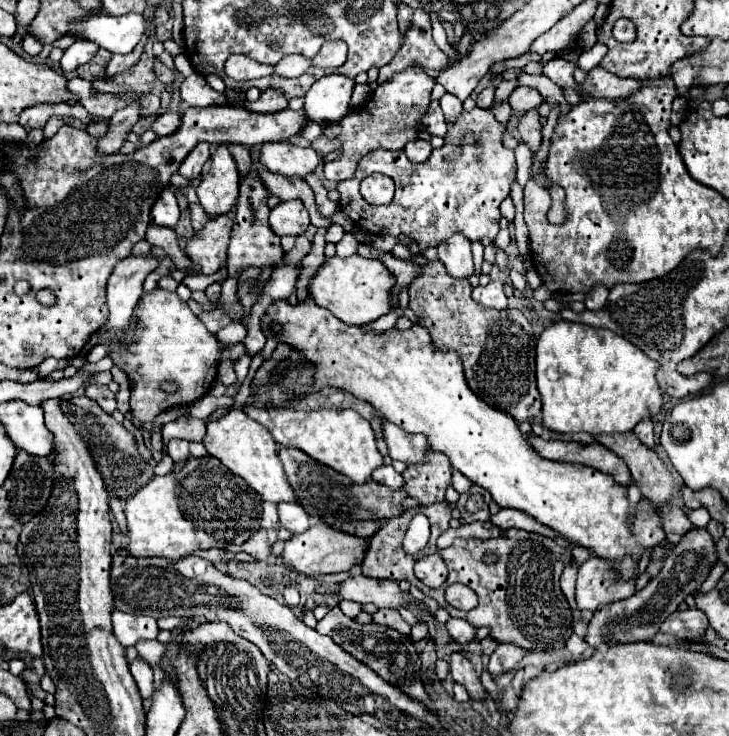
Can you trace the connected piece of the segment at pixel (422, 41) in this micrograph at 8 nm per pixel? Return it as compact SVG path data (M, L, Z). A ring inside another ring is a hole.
M415 9L403 47L397 51L397 55L391 59L391 63L387 63L385 67L379 69L379 79L377 79L379 85L383 85L387 79L391 79L393 73L403 71L411 65L423 67L427 71L441 71L449 65L447 55L435 45L435 41L431 37L429 15L423 9Z

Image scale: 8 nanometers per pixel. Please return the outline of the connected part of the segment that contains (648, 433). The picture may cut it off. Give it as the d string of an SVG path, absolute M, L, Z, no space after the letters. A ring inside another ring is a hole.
M651 419L639 421L639 425L635 425L633 433L641 439L641 443L645 443L649 449L653 449L653 423L651 423Z

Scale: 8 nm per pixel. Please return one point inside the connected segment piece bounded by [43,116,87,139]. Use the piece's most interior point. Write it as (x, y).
(53, 124)

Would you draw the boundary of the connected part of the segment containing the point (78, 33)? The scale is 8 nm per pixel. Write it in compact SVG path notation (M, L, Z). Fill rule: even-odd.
M99 13L73 21L69 33L79 39L89 39L111 53L131 53L141 41L145 27L147 21L141 13L129 13L121 17Z

